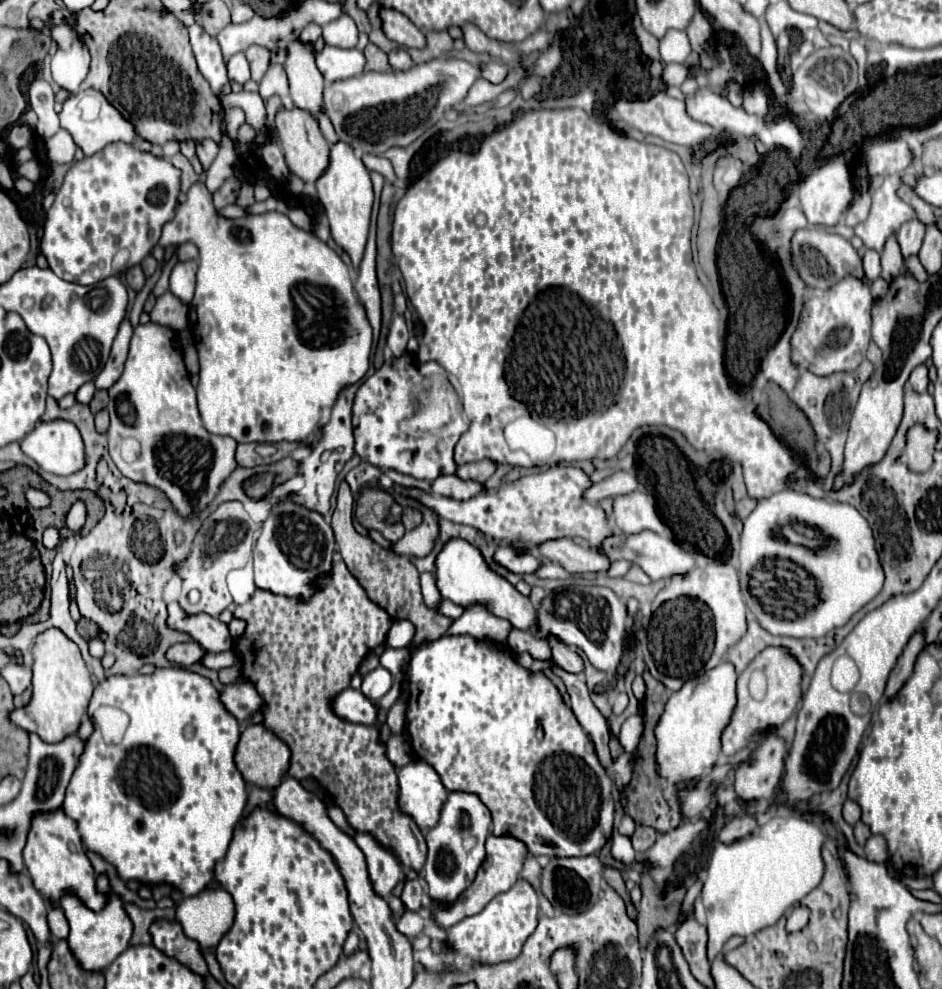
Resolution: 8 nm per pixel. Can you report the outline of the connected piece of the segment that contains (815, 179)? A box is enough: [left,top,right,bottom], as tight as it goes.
[800,156,854,226]

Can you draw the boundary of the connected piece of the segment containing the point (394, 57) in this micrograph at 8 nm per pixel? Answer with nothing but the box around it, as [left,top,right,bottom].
[388,50,412,70]

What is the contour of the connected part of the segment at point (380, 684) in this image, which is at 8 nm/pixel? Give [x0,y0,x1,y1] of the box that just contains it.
[362,666,392,700]

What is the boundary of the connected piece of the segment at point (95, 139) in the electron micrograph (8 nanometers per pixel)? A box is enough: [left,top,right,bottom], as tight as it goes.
[60,89,154,156]

